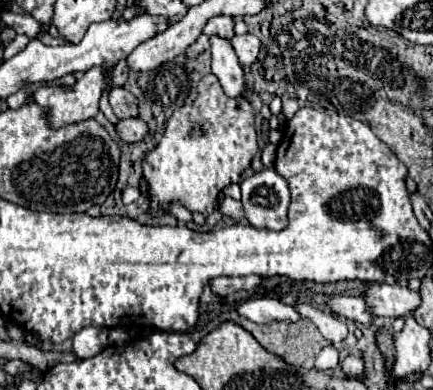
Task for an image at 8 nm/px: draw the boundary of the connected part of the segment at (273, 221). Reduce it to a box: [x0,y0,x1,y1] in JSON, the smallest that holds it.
[241,169,289,229]

